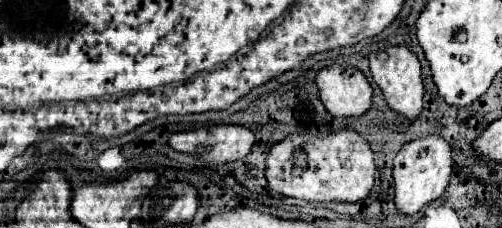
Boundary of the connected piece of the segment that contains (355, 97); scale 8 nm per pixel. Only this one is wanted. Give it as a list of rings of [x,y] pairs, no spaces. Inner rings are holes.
[[[329,66],[317,74],[319,98],[335,118],[363,116],[371,108],[371,86],[355,68]]]

